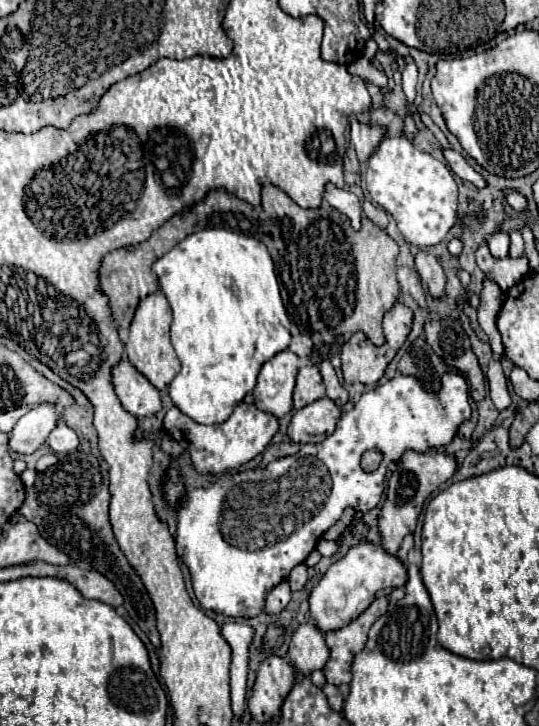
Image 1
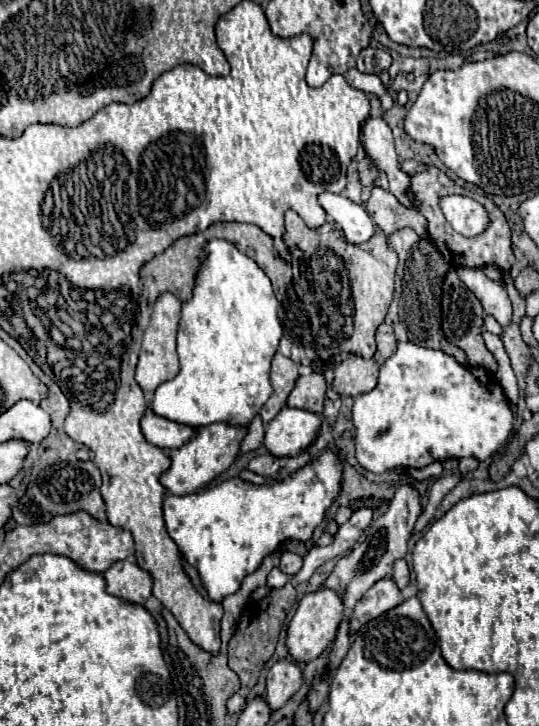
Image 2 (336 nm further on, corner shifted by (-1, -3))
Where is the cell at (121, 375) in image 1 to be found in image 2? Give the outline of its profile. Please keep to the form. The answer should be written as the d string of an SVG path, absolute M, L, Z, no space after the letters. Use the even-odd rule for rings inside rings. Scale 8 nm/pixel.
M151 410L145 412L145 416L141 420L141 428L143 428L147 442L151 442L159 448L167 448L167 450L181 448L183 444L187 444L197 434L197 428L171 422L167 418L153 414Z

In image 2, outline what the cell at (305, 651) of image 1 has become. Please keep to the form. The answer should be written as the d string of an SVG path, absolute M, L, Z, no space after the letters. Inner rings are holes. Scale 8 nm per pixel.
M279 660L269 668L265 702L271 710L279 710L299 688L303 682L301 666L293 660Z

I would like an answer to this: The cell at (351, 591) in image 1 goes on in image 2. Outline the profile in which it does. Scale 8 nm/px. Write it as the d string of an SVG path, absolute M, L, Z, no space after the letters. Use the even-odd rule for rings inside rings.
M321 588L317 592L307 594L299 602L297 612L295 612L295 616L291 618L291 622L287 626L287 642L285 642L285 646L287 646L289 656L301 666L307 664L307 662L313 662L327 648L327 644L333 642L337 626L339 626L341 620L343 620L343 602L341 602L337 592Z

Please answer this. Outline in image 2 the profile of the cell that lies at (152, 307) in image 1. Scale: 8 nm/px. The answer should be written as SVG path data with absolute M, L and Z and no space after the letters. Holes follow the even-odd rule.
M163 292L153 306L151 322L143 336L143 346L141 346L137 374L135 374L135 380L143 388L145 394L153 394L159 384L163 384L179 374L179 358L175 352L175 334L177 334L177 326L179 326L179 314L181 314L181 300L171 292Z

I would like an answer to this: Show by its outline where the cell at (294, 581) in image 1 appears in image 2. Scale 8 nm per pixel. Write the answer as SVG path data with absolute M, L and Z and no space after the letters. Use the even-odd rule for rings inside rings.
M285 552L285 554L281 556L279 568L281 568L285 574L293 576L293 574L297 574L297 572L301 570L301 564L303 564L303 558L301 558L299 554L295 554L295 552Z

